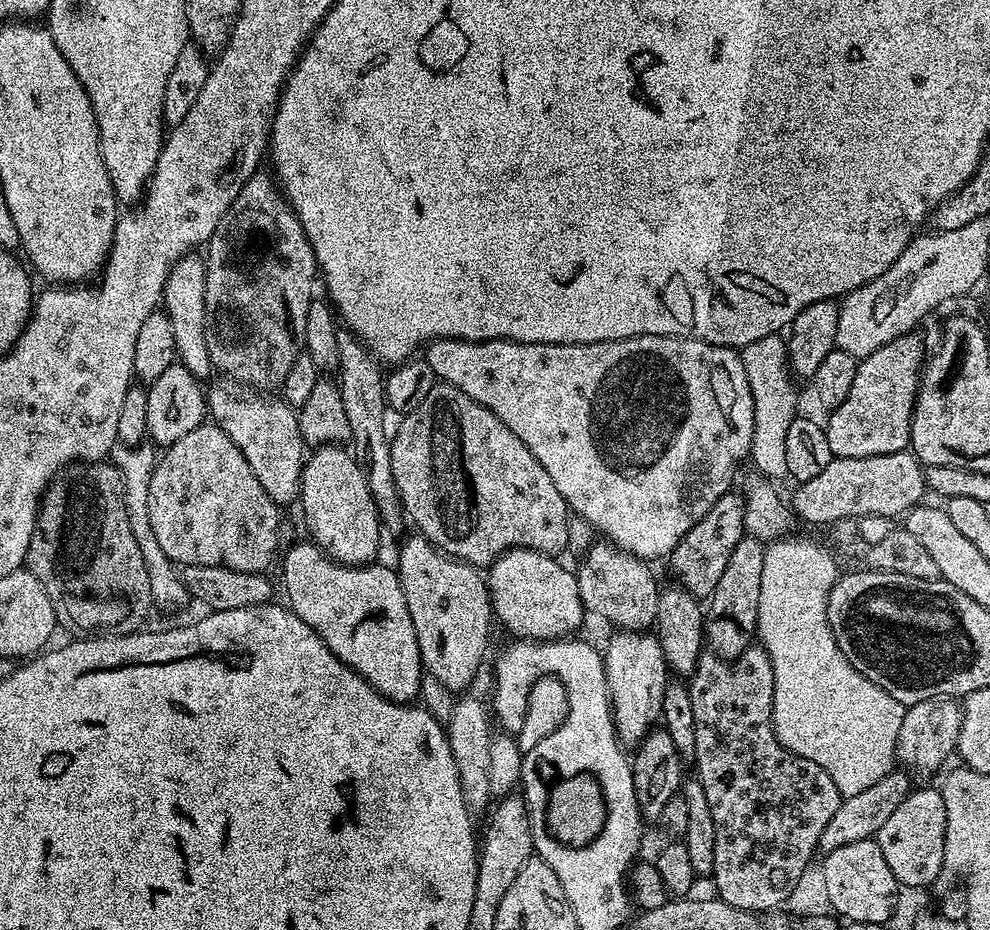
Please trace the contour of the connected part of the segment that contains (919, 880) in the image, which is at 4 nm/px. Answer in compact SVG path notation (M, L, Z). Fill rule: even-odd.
M939 787L920 788L909 792L908 797L890 814L889 820L874 838L882 846L890 871L897 885L908 888L924 888L939 878L944 867L944 843L946 842L946 802L942 802Z

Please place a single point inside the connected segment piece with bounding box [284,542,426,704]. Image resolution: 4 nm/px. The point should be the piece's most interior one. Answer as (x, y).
(359, 612)

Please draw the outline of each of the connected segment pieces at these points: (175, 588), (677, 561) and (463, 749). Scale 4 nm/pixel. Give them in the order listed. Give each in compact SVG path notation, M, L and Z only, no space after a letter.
M141 442L135 446L117 446L110 453L111 463L120 471L126 502L126 518L130 518L130 531L138 541L138 550L142 550L142 558L146 562L146 578L150 578L150 594L152 603L164 612L176 612L190 604L190 597L184 585L177 565L166 554L162 554L162 546L158 546L158 538L154 538L154 526L150 526L150 478L156 469L158 452L151 443Z
M729 490L714 502L714 506L710 506L710 510L706 510L706 514L702 514L690 534L686 534L686 538L673 550L670 563L673 574L680 579L677 580L679 587L697 598L711 597L714 586L718 586L726 570L726 562L730 562L730 554L745 534L744 496L736 490Z
M464 694L453 699L453 709L450 710L450 718L446 723L446 733L450 742L450 754L454 754L454 766L458 768L462 798L469 812L479 814L484 811L487 813L494 800L490 794L490 746L494 734L488 726L490 714L485 701L483 704L478 697L472 695Z

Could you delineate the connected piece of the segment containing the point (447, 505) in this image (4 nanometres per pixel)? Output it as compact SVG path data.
M437 382L420 405L405 415L391 445L394 482L405 517L419 535L453 560L484 570L513 548L528 548L553 558L567 549L570 509L558 494L558 486L513 432L460 388Z

